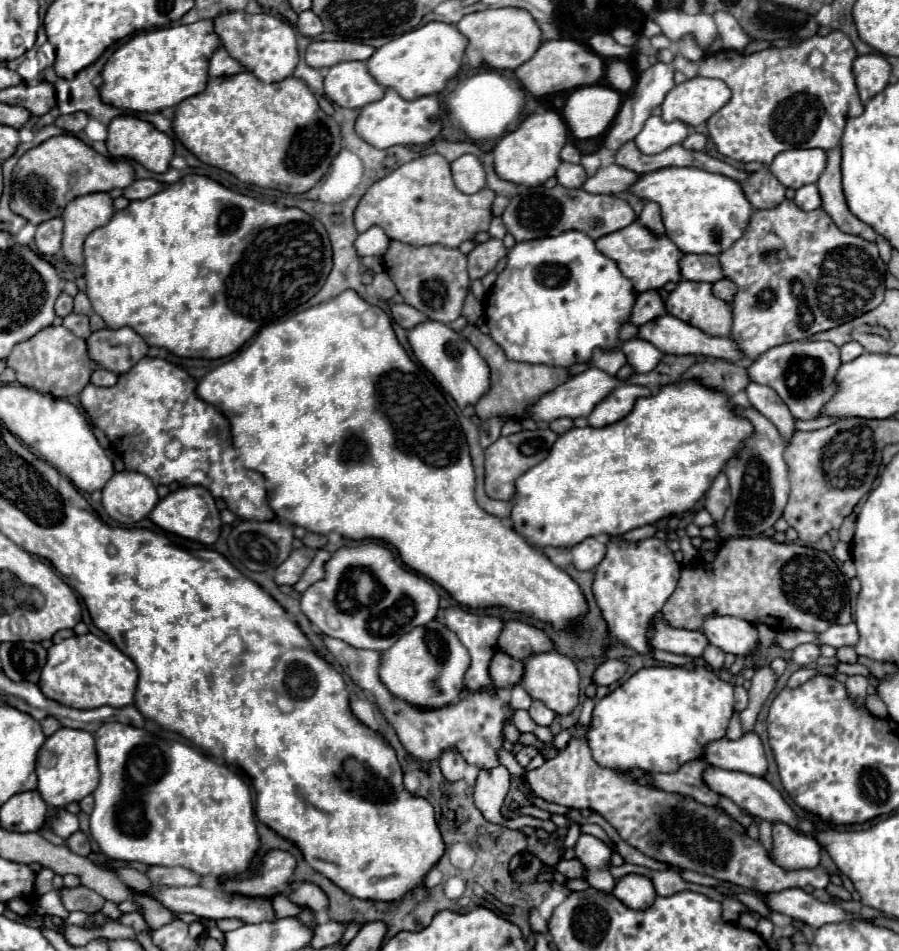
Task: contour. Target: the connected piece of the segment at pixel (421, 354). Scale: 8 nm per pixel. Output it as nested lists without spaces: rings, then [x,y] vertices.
[[[428,321],[420,323],[420,327],[414,327],[408,333],[408,341],[412,345],[416,359],[436,377],[444,391],[452,395],[460,409],[476,405],[490,391],[490,367],[476,351],[476,347],[472,347],[468,339],[464,339],[462,333],[452,331],[448,325],[440,321]]]

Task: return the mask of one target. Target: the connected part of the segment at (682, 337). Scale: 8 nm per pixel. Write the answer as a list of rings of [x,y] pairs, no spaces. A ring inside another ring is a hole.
[[[664,315],[664,317],[660,317],[660,319],[652,321],[652,323],[646,323],[640,329],[638,337],[650,341],[660,351],[672,353],[672,355],[704,355],[704,357],[726,359],[726,361],[732,361],[732,363],[738,363],[738,361],[744,359],[744,353],[738,349],[738,343],[732,337],[714,337],[714,335],[708,335],[702,329],[698,329],[698,327],[686,323],[686,321],[680,321],[674,315]]]

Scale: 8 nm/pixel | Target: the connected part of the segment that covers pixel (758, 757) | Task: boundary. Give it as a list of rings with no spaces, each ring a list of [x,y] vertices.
[[[744,733],[738,741],[718,739],[708,743],[706,761],[728,771],[742,771],[754,777],[764,777],[768,763],[762,741],[756,733]]]

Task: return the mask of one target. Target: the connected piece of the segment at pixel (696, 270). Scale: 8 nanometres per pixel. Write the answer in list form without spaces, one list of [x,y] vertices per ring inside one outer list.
[[[684,255],[680,261],[682,279],[716,283],[724,279],[724,271],[716,255]]]

